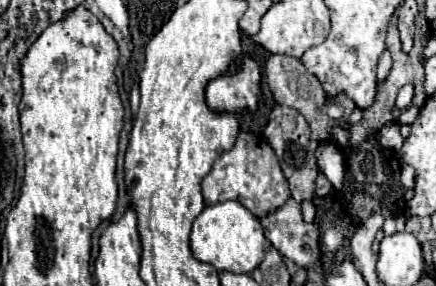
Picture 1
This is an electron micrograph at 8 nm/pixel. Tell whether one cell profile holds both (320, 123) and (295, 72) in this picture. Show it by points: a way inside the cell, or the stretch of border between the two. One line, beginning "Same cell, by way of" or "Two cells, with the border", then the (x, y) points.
Same cell, by way of (311, 98)

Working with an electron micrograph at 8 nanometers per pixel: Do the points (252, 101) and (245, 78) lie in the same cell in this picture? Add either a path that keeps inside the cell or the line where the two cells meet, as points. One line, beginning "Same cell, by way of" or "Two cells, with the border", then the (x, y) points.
Same cell, by way of (248, 93)

